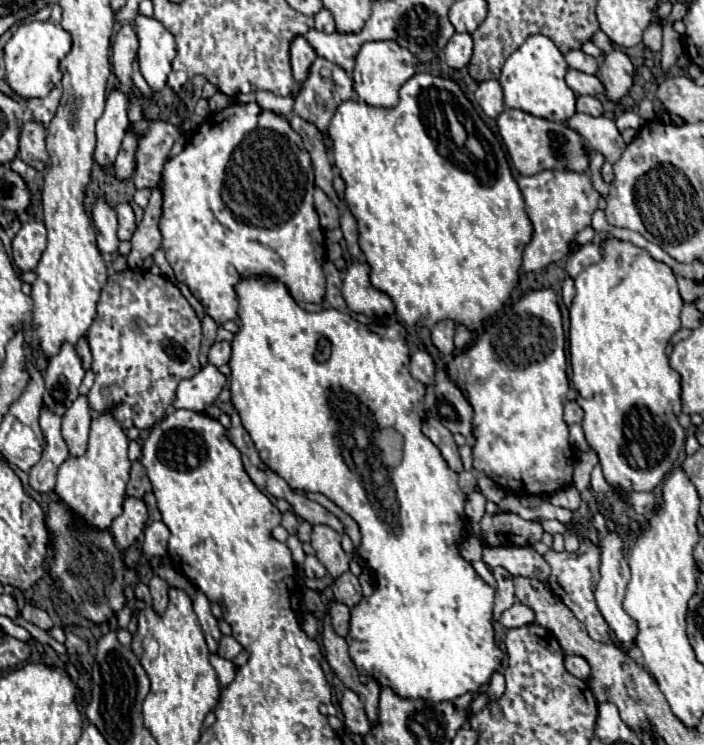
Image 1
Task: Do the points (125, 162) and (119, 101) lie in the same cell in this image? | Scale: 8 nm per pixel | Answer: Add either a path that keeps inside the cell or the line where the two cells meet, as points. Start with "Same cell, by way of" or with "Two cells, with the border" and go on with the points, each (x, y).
Two cells, with the border (114, 165), (117, 154), (121, 149), (122, 141), (125, 137), (126, 131), (128, 130), (128, 127), (131, 126)

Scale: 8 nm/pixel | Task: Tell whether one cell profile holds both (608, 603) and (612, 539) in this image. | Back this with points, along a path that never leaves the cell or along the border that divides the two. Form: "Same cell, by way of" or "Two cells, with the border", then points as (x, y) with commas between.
Same cell, by way of (607, 561)

